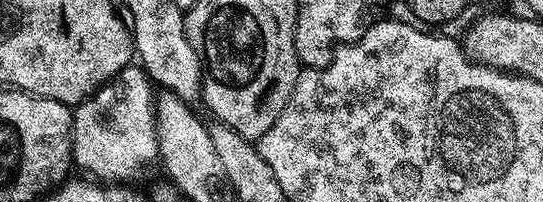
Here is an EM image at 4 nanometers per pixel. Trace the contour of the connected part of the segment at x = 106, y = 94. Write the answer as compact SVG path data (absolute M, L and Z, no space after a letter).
M132 64L100 86L74 109L71 127L71 152L76 167L92 170L103 180L123 180L146 162L155 162L159 145L155 139L153 83L142 65Z

